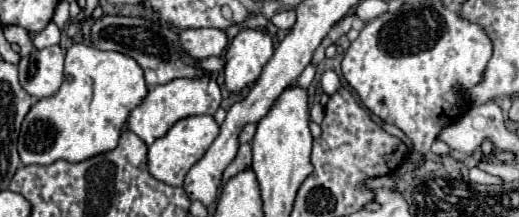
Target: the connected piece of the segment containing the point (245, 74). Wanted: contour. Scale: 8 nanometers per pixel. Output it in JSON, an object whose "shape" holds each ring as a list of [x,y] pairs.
{"shape":[[[245,29],[245,31],[237,33],[225,51],[225,87],[229,91],[241,91],[245,85],[255,83],[259,79],[263,67],[271,59],[271,55],[273,55],[273,43],[271,43],[271,37],[265,35],[263,31]]]}

